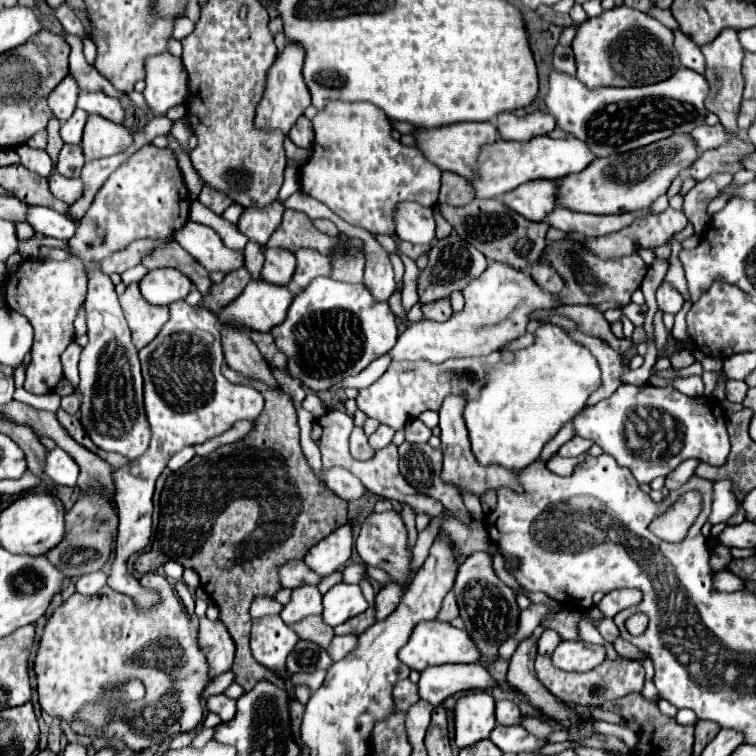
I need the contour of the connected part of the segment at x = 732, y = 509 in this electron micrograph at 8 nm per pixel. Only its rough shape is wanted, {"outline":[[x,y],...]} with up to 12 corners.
{"outline":[[727,479],[715,483],[709,523],[729,521],[737,513]]}

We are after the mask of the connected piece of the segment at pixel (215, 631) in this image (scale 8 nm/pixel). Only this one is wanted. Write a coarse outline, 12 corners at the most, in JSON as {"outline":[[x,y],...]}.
{"outline":[[199,619],[211,677],[231,669],[235,645],[219,619]]}

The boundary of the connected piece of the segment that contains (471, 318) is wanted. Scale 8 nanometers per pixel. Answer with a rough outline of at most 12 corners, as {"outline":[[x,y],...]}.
{"outline":[[489,263],[449,321],[407,325],[393,359],[483,357],[563,305]]}

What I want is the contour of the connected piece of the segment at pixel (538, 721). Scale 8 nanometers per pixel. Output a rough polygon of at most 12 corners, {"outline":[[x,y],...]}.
{"outline":[[525,717],[523,727],[547,739],[551,725],[541,717]]}

